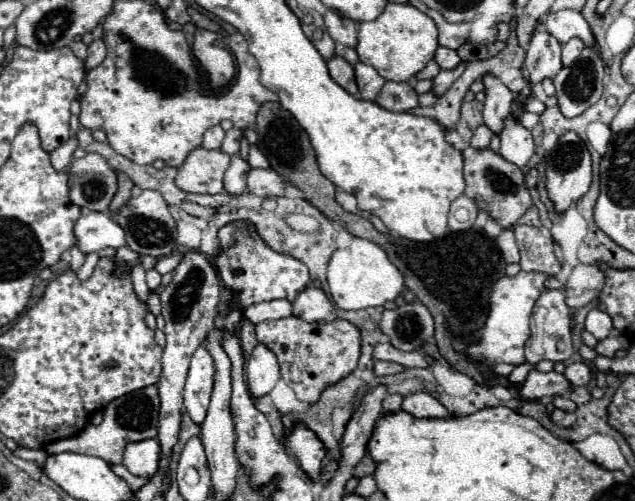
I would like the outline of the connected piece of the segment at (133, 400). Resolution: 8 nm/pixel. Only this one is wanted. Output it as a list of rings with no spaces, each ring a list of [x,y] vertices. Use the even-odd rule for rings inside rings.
[[[147,386],[147,388],[141,388],[141,390],[131,392],[127,396],[115,398],[111,404],[107,404],[107,408],[103,410],[103,422],[99,426],[89,424],[77,436],[55,440],[45,450],[49,454],[79,452],[79,454],[99,456],[99,458],[107,460],[109,464],[121,464],[121,460],[123,460],[123,448],[129,442],[139,442],[139,440],[147,440],[147,438],[155,438],[157,436],[157,414],[159,414],[157,386]]]

